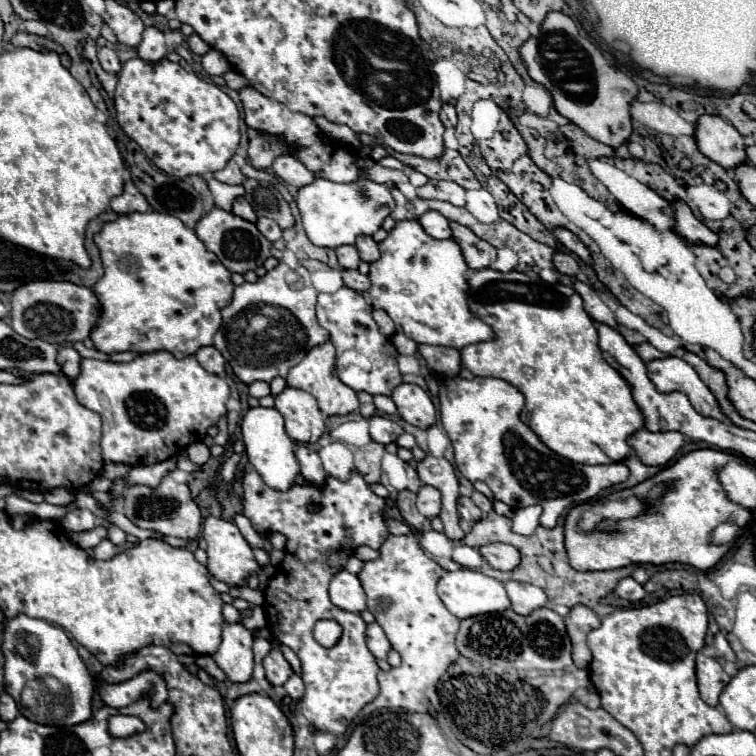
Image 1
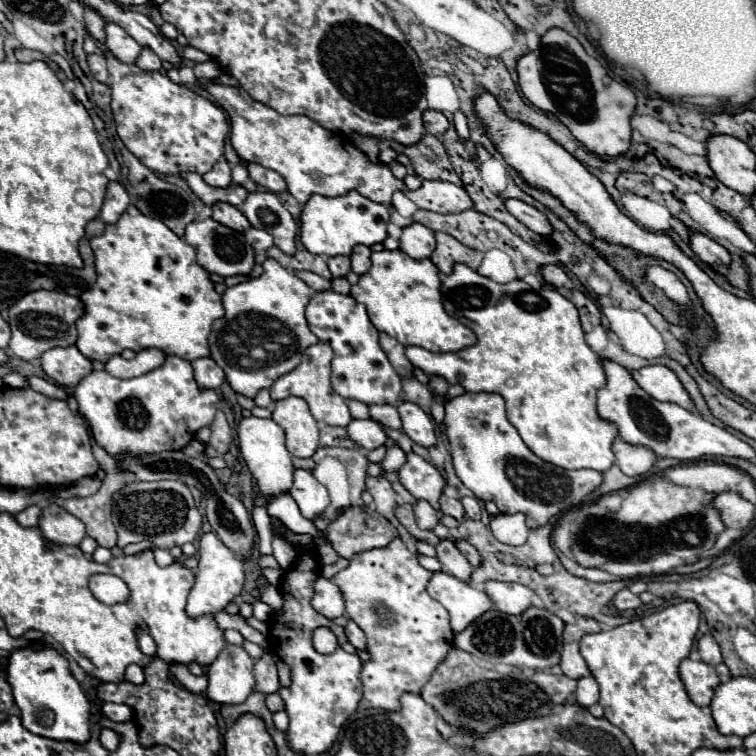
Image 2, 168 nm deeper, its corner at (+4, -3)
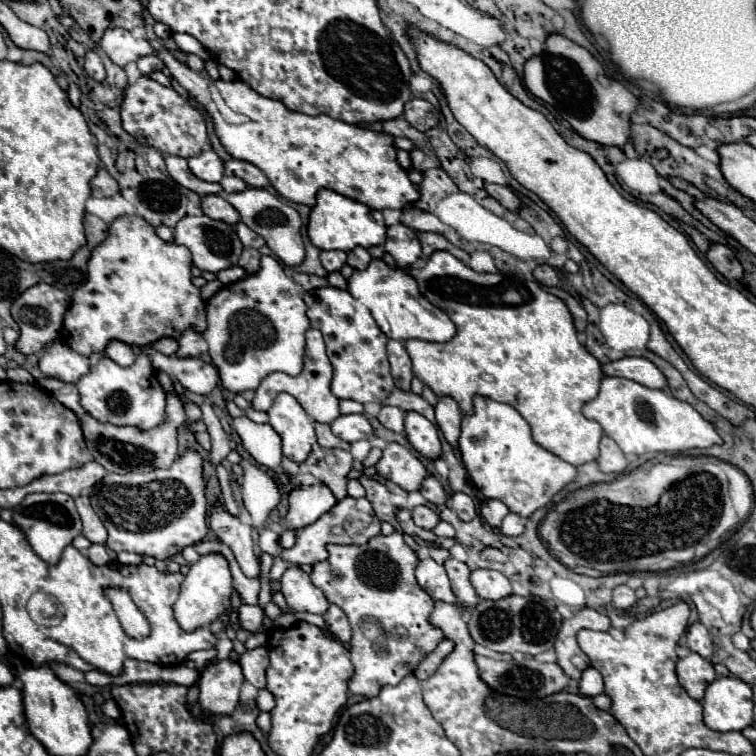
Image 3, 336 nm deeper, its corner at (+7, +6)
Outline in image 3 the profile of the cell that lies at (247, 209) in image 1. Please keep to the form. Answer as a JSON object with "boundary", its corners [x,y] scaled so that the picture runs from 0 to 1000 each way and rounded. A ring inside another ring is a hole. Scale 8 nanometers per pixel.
{"boundary":[[[276,257],[266,262],[266,278],[271,286],[284,288],[284,291],[295,291],[300,296],[313,296],[316,294],[316,283],[313,278],[308,278],[308,272],[303,267],[298,267],[295,262],[290,262],[287,257]]]}

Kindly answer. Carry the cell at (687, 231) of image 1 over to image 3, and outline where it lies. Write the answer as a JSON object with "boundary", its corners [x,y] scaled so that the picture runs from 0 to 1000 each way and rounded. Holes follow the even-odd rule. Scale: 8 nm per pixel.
{"boundary":[[[943,323],[935,333],[935,341],[946,352],[946,357],[956,362],[962,370],[972,370],[972,373],[983,370],[983,352],[962,325]]]}

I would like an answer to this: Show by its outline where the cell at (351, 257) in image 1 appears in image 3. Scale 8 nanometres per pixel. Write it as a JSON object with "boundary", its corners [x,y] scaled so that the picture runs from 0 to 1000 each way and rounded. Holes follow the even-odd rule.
{"boundary":[[[425,331],[425,349],[433,360],[446,360],[456,349],[459,336],[451,331]]]}

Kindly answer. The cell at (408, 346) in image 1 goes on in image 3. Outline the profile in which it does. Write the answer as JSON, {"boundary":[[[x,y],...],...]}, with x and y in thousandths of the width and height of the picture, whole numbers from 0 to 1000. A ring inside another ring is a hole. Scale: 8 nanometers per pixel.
{"boundary":[[[573,333],[560,354],[544,352],[538,360],[552,370],[557,389],[573,405],[583,407],[604,434],[599,450],[589,455],[562,450],[536,452],[536,463],[546,479],[546,495],[562,511],[567,511],[578,526],[599,526],[612,548],[626,548],[626,524],[642,524],[655,532],[676,534],[705,566],[705,582],[747,611],[769,616],[792,603],[792,582],[798,569],[790,558],[776,556],[769,548],[769,540],[792,519],[792,505],[798,500],[795,481],[774,463],[771,455],[766,455],[758,421],[737,392],[721,386],[708,370],[679,373],[663,360],[634,362],[594,333]]]}

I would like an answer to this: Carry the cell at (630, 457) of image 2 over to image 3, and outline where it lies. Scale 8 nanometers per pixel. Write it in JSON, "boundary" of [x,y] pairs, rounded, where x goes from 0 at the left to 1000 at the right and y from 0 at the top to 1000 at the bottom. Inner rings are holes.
{"boundary":[[[806,577],[795,579],[790,616],[792,616],[795,624],[813,624],[813,627],[821,627],[829,616],[827,601],[821,598],[821,593]]]}

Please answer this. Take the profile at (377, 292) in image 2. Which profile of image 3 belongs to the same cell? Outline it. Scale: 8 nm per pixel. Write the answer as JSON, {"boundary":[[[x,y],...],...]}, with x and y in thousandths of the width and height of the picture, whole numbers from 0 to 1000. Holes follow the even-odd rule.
{"boundary":[[[491,344],[483,357],[470,357],[459,370],[459,386],[467,389],[480,405],[488,407],[499,431],[520,450],[554,447],[565,452],[591,452],[602,444],[602,429],[594,418],[575,407],[560,389],[554,389],[552,373],[533,354],[515,354],[507,344]]]}

